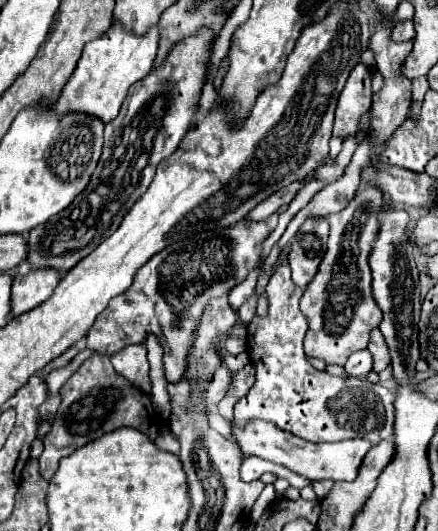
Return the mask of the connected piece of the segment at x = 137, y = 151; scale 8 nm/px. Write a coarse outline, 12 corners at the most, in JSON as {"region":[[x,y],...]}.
{"region":[[211,32],[175,44],[105,124],[73,206],[31,230],[67,272],[119,228],[195,122]]}

